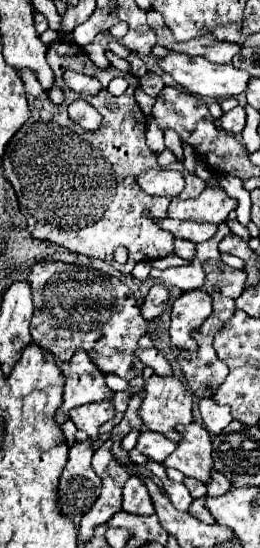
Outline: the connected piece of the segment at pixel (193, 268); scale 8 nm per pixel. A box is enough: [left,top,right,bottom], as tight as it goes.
[158,263,204,291]

